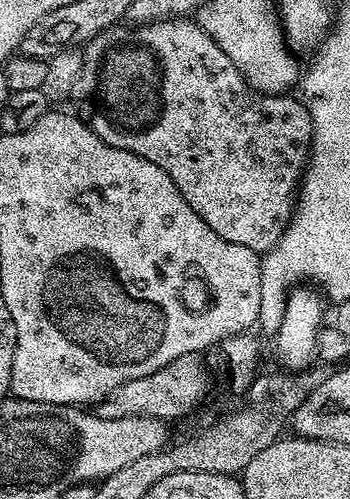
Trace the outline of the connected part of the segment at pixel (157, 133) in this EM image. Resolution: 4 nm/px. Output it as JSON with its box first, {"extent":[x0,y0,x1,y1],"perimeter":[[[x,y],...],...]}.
{"extent":[70,17,315,253],"perimeter":[[[187,17],[165,19],[157,23],[144,23],[130,28],[132,31],[123,31],[120,35],[112,34],[110,37],[92,39],[82,48],[83,64],[81,77],[77,77],[77,85],[73,85],[70,102],[75,103],[74,110],[80,119],[109,145],[117,149],[125,149],[129,153],[137,153],[137,157],[145,157],[145,161],[153,161],[181,189],[181,197],[189,201],[192,209],[217,233],[217,237],[225,237],[225,241],[233,241],[233,245],[245,245],[245,249],[253,249],[260,253],[273,250],[285,229],[291,224],[291,216],[297,202],[297,192],[301,186],[303,172],[311,153],[311,134],[315,132],[311,124],[311,115],[306,106],[298,98],[290,99],[290,94],[266,95],[263,91],[256,91],[250,87],[247,78],[225,57],[225,53],[199,28],[198,22]]]}

